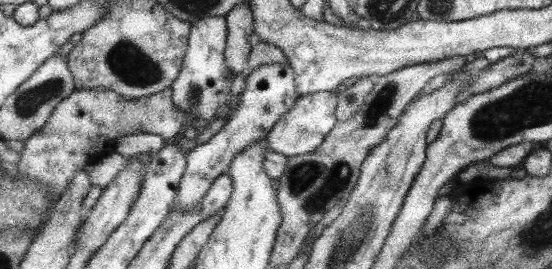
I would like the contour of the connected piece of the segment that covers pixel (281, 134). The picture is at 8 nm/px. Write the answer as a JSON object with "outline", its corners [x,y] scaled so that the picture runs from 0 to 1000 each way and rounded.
{"outline":[[[596,338],[542,357],[533,394],[496,461],[493,483],[480,506],[486,550],[518,584],[565,565],[585,524],[591,498],[601,483],[611,450],[609,383],[611,353]]]}

